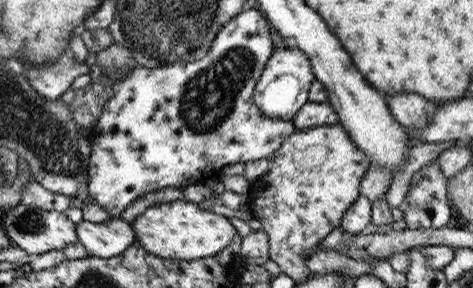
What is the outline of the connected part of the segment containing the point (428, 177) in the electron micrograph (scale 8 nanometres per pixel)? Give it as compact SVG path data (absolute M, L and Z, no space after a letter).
M434 159L425 169L425 176L406 193L409 208L404 212L406 229L439 229L451 219L447 193L447 177Z

